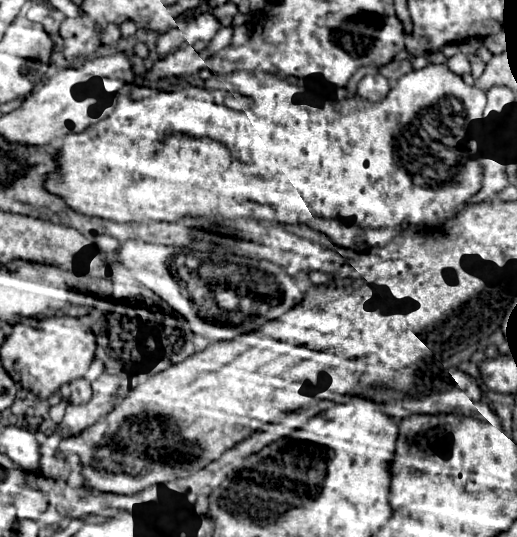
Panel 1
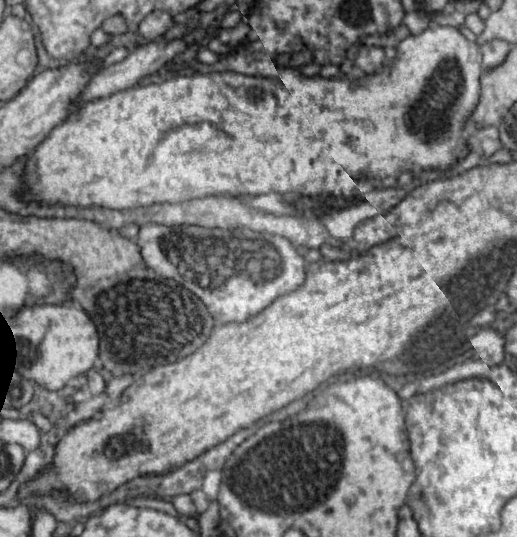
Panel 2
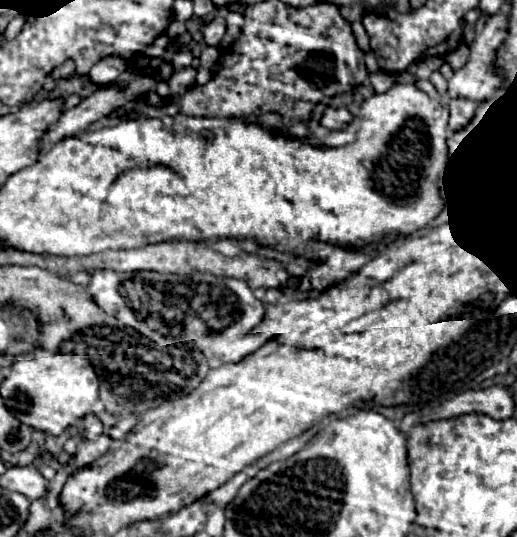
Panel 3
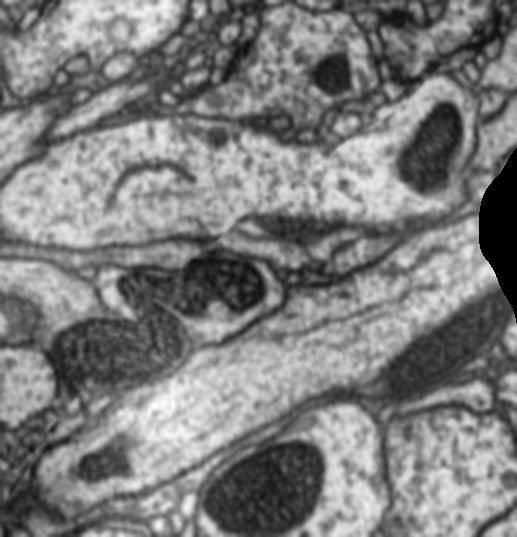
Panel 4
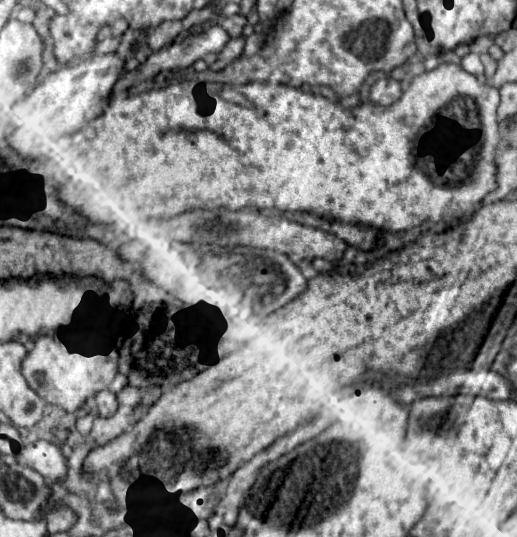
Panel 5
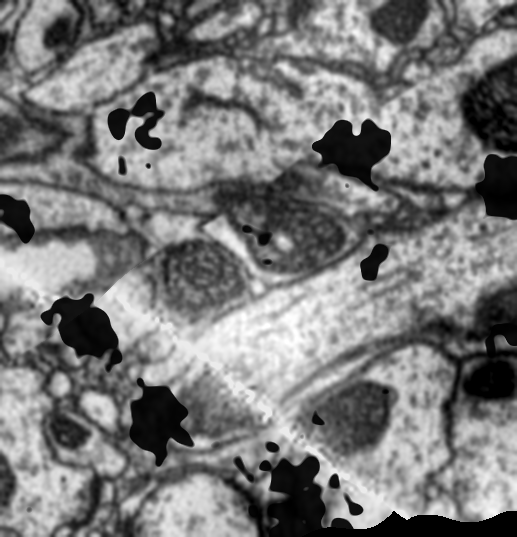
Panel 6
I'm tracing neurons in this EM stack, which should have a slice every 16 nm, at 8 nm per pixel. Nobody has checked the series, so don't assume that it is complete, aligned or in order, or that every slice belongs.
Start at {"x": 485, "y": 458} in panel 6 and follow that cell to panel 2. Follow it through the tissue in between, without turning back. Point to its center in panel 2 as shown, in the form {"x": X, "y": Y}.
{"x": 474, "y": 446}

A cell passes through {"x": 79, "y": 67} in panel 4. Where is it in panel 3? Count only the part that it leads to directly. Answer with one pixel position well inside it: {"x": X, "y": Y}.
{"x": 65, "y": 71}

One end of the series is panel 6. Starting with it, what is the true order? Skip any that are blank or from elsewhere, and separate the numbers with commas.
6, 1, 5, 3, 4, 2

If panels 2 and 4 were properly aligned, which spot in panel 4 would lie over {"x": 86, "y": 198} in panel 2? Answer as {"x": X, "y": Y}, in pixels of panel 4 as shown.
{"x": 46, "y": 239}

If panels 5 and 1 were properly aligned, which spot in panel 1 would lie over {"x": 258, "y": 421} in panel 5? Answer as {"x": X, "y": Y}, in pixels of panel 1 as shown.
{"x": 231, "y": 416}

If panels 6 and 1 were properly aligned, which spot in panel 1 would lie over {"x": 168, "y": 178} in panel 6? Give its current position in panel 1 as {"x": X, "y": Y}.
{"x": 140, "y": 209}

